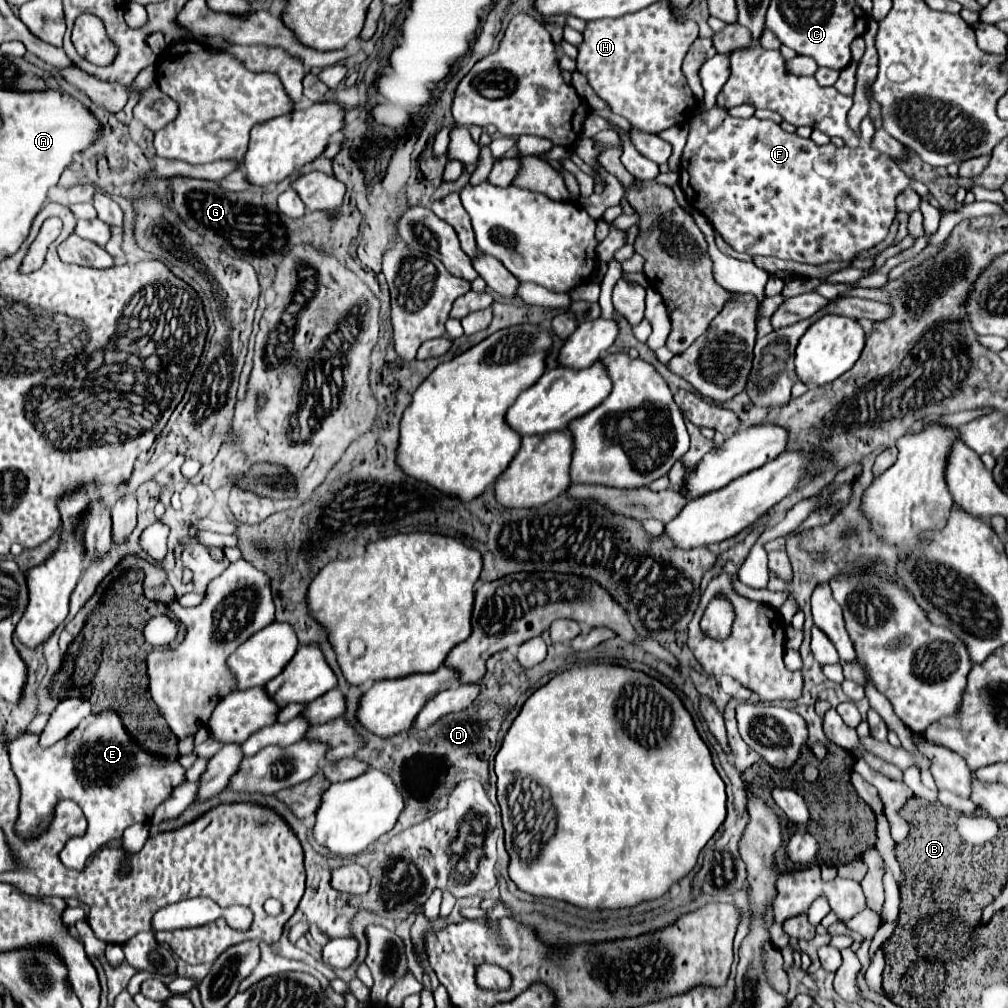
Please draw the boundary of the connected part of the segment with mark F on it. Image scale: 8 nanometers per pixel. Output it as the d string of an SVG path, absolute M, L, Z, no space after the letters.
M713 105L711 109L697 109L697 113L693 115L693 119L689 121L689 135L687 135L687 143L681 155L681 165L679 165L679 173L681 173L681 189L687 195L687 201L699 211L703 213L709 223L713 225L715 231L721 233L721 237L725 239L725 243L729 243L737 253L747 253L751 257L755 255L769 255L769 257L777 257L777 259L791 259L791 261L799 261L799 263L809 263L809 265L821 265L821 263L829 263L829 261L847 261L857 257L861 251L867 251L871 247L875 247L879 241L883 241L887 237L889 225L895 219L895 197L905 191L911 185L911 177L907 177L899 165L889 159L887 155L881 155L879 151L871 149L871 147L835 147L835 145L815 145L811 139L803 139L797 133L787 133L781 129L781 125L777 125L775 121L767 121L767 119L757 119L757 117L749 117L749 119L735 119L727 113L727 109Z

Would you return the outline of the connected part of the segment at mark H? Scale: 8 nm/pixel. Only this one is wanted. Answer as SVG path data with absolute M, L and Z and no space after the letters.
M669 1L655 3L645 11L637 11L637 15L593 21L587 23L583 41L577 47L577 71L589 79L589 85L611 105L613 113L641 127L641 131L661 133L669 127L683 125L691 113L683 105L683 85L687 85L687 79L681 63L697 33L697 23L691 19L679 21Z

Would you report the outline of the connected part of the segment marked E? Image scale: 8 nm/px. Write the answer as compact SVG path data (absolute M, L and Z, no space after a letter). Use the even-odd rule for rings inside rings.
M105 709L99 715L89 715L83 719L75 731L69 733L67 737L69 743L55 743L51 747L41 747L39 745L39 733L21 733L9 743L9 757L11 757L11 767L13 773L19 779L21 785L21 807L19 807L19 819L17 819L17 833L23 837L37 837L53 819L53 807L61 799L71 799L75 801L87 821L87 833L85 837L73 837L67 841L65 849L61 851L61 861L69 869L85 869L87 859L105 843L117 839L123 835L123 831L133 825L133 823L143 823L151 821L155 809L171 797L173 789L185 783L185 767L175 759L169 761L161 755L153 755L151 751L145 751L125 729L121 717L113 709ZM103 785L103 791L97 791L97 787Z

